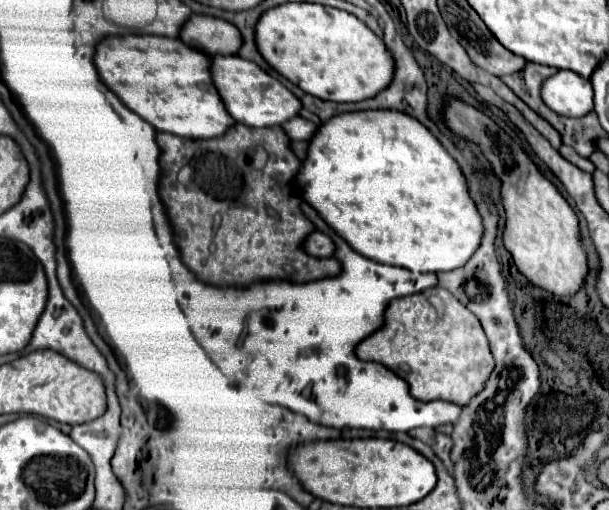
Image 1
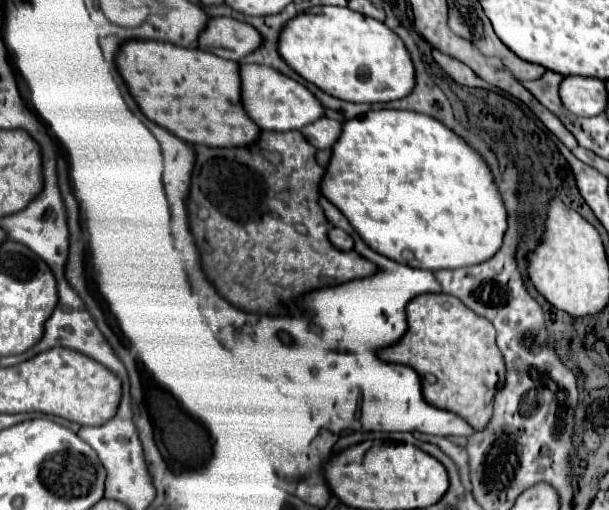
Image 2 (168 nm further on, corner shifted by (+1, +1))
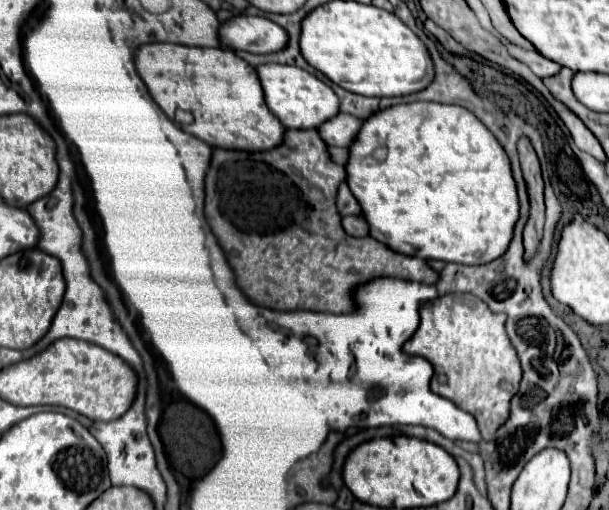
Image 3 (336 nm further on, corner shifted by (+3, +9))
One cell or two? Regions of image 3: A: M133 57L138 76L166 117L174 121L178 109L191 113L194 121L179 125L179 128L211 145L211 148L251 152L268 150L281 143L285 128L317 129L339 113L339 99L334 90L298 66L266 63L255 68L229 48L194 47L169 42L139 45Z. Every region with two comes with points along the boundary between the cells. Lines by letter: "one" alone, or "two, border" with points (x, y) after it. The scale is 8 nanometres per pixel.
A: two, border (255, 68), (254, 71), (261, 87), (263, 101), (284, 128)

